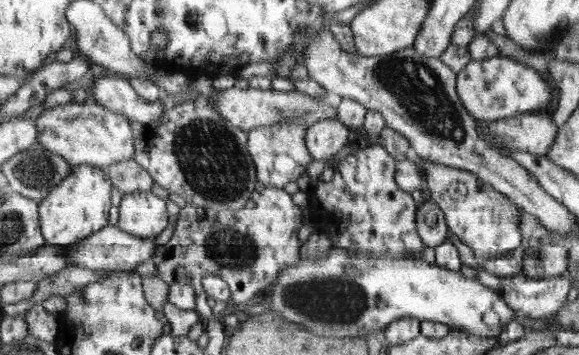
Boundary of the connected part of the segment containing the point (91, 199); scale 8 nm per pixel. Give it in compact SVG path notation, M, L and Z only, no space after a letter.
M75 166L75 171L40 203L41 233L45 237L46 245L77 245L83 243L83 239L89 239L93 234L104 230L109 223L111 187L113 181L101 167Z

